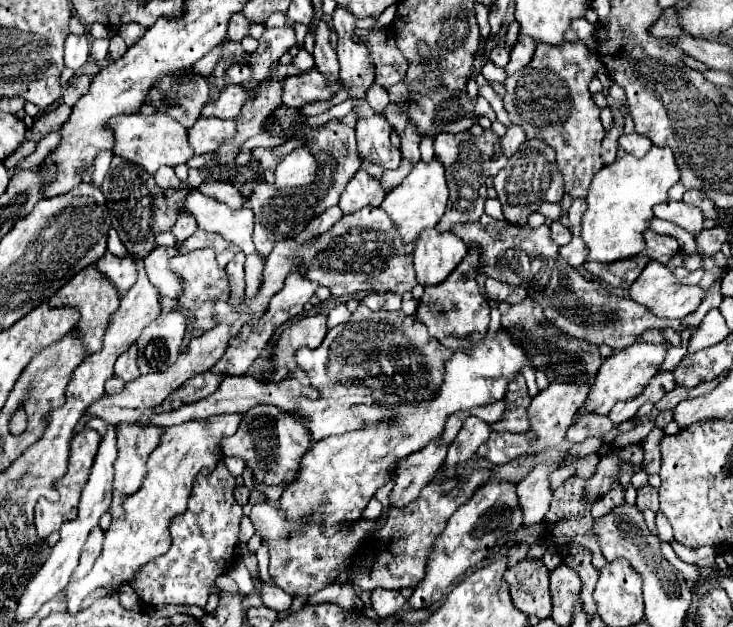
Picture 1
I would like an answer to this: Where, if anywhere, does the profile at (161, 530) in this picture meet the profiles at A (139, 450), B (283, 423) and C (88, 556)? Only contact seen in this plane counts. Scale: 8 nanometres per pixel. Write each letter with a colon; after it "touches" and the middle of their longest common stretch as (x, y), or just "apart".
A: touches (142, 480)
B: touches (230, 435)
C: touches (94, 561)

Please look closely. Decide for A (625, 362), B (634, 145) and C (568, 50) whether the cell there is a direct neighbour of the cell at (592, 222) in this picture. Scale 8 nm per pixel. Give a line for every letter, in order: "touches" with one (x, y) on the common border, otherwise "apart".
A: apart
B: touches (641, 155)
C: touches (591, 180)

